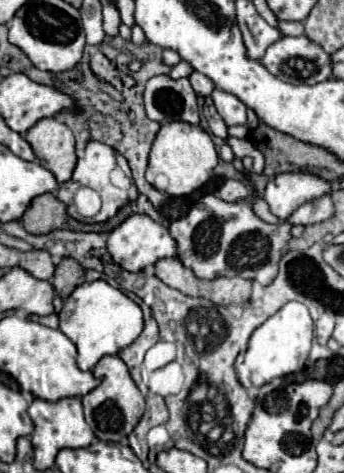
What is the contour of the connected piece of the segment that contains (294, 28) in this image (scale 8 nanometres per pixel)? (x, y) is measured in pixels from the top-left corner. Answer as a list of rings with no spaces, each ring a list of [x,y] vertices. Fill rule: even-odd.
[[[279,22],[279,30],[287,36],[301,36],[303,34],[303,22]]]

